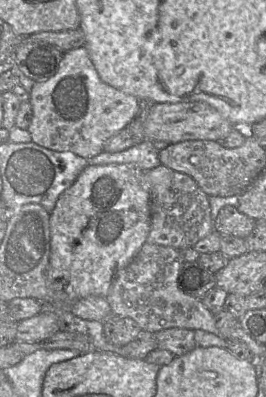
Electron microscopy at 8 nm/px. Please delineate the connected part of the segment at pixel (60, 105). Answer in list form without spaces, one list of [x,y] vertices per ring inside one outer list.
[[[81,46],[63,54],[59,69],[46,81],[36,82],[30,92],[33,116],[27,130],[32,141],[54,151],[71,151],[89,160],[104,151],[107,140],[125,129],[136,115],[140,100],[103,82],[99,77],[88,50]]]

